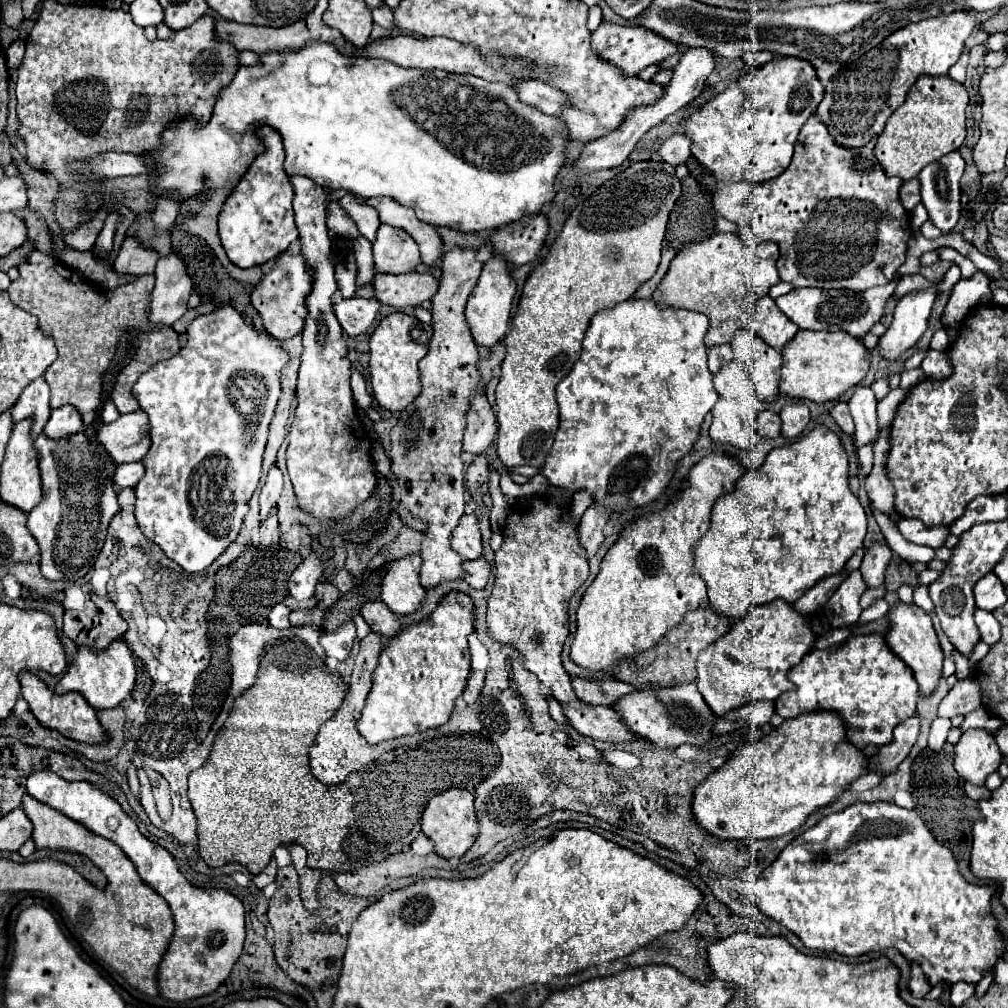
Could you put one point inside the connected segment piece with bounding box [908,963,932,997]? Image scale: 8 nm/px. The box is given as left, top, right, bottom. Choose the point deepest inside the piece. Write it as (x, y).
(918, 986)

